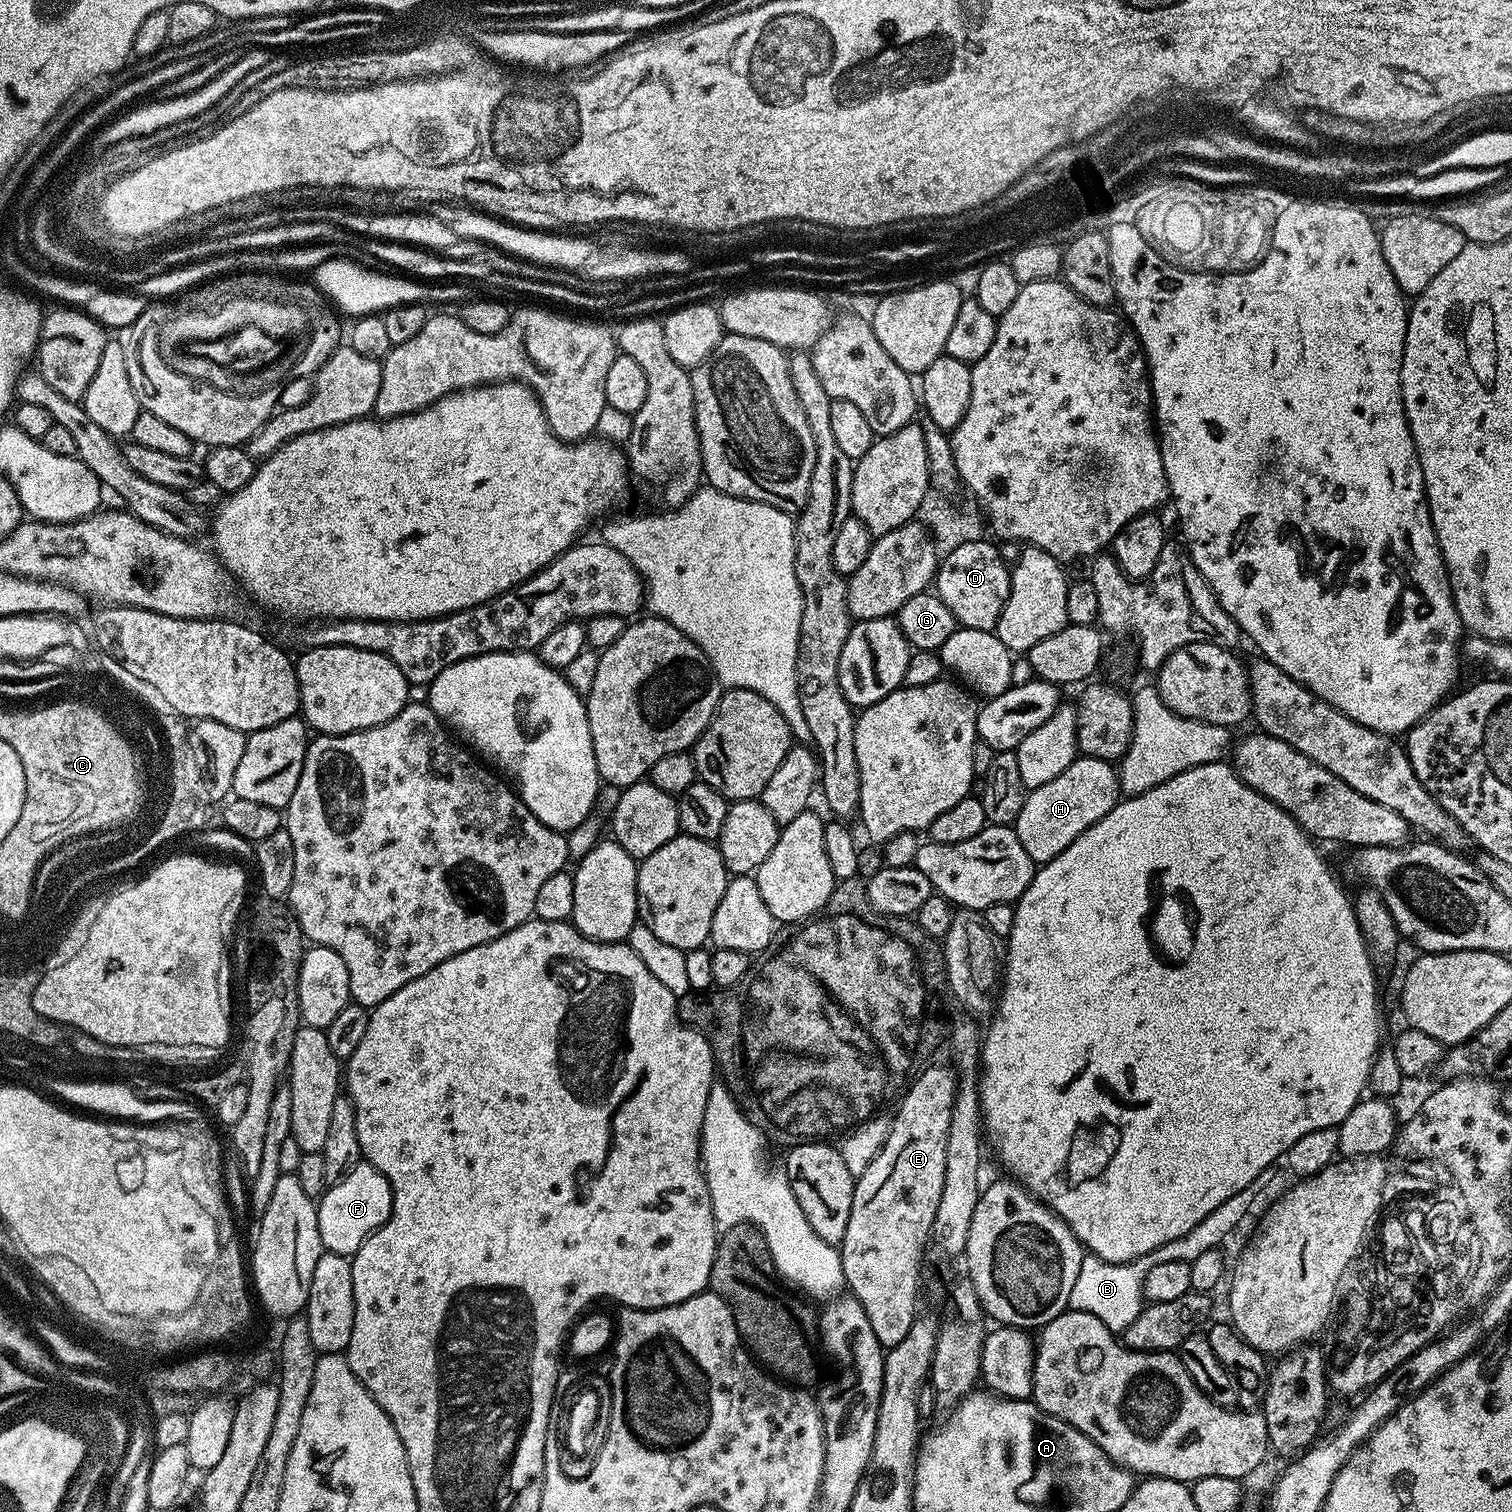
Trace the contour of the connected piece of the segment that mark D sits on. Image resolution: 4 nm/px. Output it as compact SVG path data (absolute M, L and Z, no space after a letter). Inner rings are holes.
M973 538L963 540L954 550L942 556L936 570L934 591L942 598L942 602L946 602L946 606L950 606L950 614L954 614L956 623L961 628L993 631L1002 614L1002 606L1006 606L1006 598L1010 594L1012 573L1009 561L1004 561L1003 554L995 548L997 545L991 539L988 540L973 540Z

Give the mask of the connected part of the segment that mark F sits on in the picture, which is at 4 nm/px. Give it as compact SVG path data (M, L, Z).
M361 1162L346 1174L338 1183L324 1190L324 1195L319 1197L316 1213L318 1214L318 1234L320 1235L320 1246L325 1252L333 1252L339 1256L349 1258L355 1256L356 1251L377 1232L390 1218L392 1213L392 1187L383 1174L370 1163Z

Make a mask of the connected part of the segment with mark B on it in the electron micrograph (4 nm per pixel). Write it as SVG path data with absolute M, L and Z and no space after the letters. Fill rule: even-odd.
M1271 1171L1258 1174L1258 1178L1254 1178L1254 1182L1246 1186L1246 1190L1238 1190L1238 1194L1234 1194L1234 1198L1226 1198L1226 1202L1222 1202L1218 1210L1210 1210L1210 1214L1206 1214L1206 1218L1202 1218L1202 1222L1198 1222L1194 1230L1182 1234L1182 1238L1174 1238L1172 1242L1143 1255L1142 1258L1136 1258L1129 1263L1110 1263L1091 1254L1085 1255L1077 1281L1074 1282L1070 1292L1069 1307L1076 1312L1092 1314L1112 1332L1123 1333L1126 1326L1134 1322L1134 1318L1143 1308L1143 1283L1148 1271L1162 1262L1178 1260L1191 1262L1194 1258L1198 1258L1198 1254L1206 1254L1206 1250L1220 1248L1226 1234L1241 1221L1250 1205L1257 1203L1259 1196L1256 1195L1271 1182L1272 1175Z

